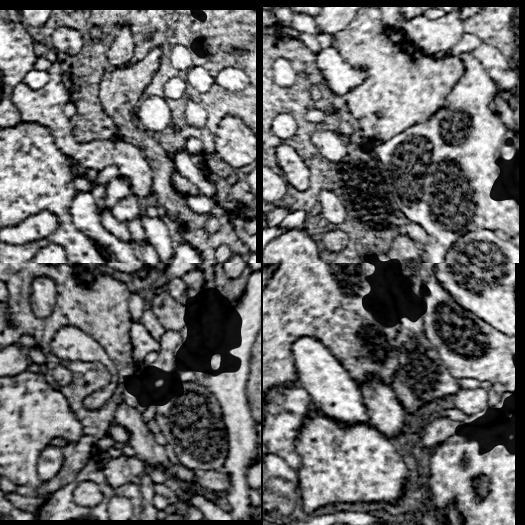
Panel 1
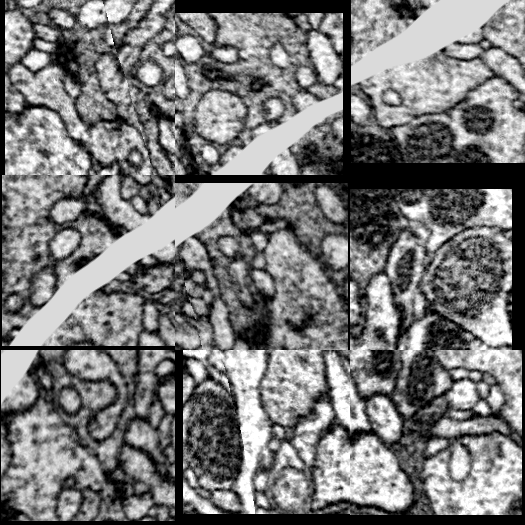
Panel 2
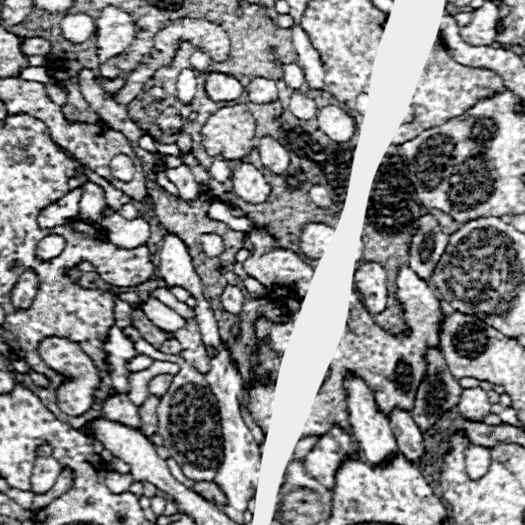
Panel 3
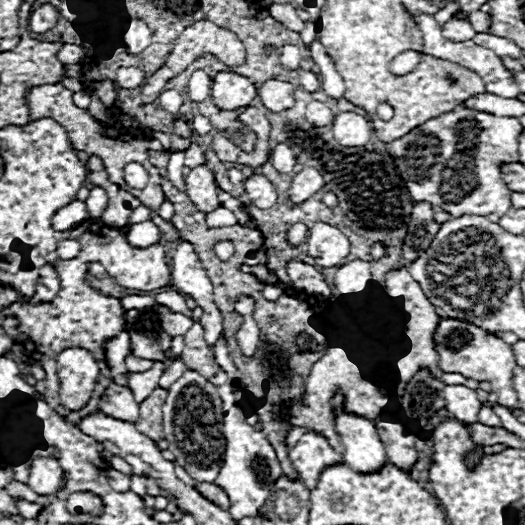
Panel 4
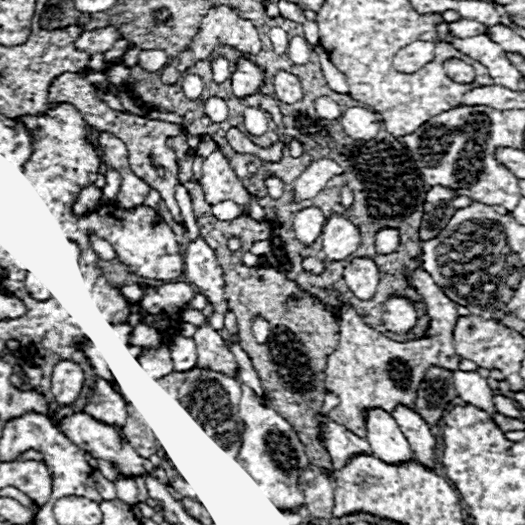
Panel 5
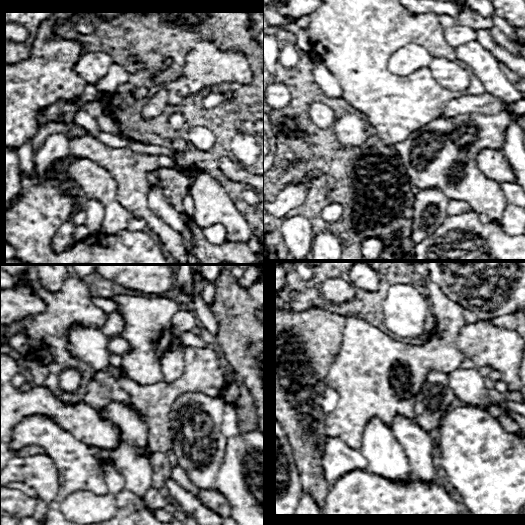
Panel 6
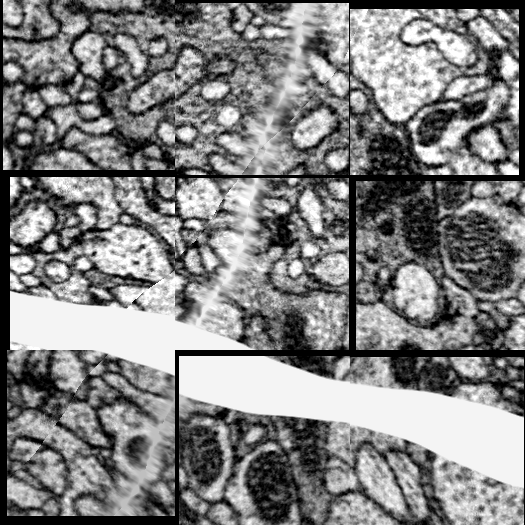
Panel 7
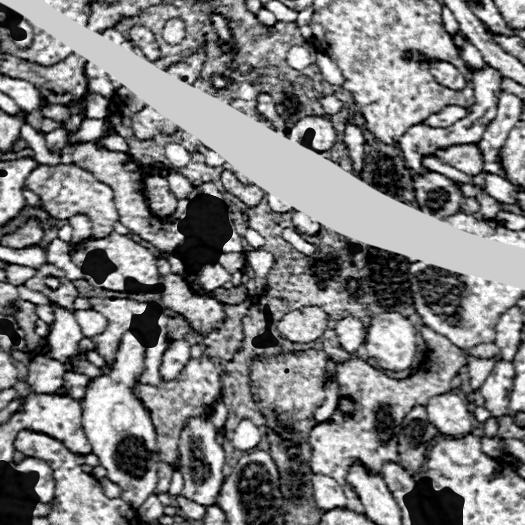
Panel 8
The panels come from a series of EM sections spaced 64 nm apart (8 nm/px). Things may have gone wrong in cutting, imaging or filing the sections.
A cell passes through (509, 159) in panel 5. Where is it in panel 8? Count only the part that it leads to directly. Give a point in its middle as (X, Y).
(468, 159)

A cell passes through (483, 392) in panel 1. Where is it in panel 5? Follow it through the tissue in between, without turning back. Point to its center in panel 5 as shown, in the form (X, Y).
(474, 391)

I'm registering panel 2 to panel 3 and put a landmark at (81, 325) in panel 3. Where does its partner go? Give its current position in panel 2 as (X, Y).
(111, 333)

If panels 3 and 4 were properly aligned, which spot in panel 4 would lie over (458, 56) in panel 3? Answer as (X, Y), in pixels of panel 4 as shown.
(437, 51)

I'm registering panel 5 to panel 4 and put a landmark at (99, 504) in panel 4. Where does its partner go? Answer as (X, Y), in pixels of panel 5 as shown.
(89, 513)

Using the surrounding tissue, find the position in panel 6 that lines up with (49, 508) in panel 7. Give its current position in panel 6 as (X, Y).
(40, 512)

